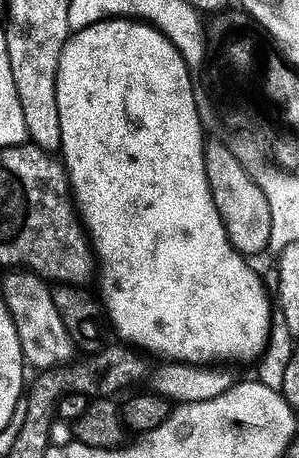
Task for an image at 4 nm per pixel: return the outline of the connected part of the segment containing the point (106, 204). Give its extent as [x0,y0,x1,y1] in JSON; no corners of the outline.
[57,20,274,366]

